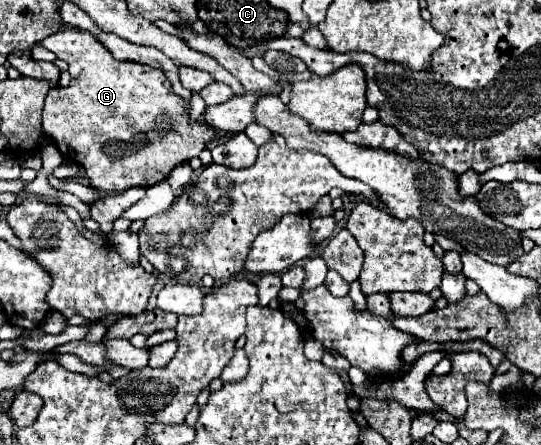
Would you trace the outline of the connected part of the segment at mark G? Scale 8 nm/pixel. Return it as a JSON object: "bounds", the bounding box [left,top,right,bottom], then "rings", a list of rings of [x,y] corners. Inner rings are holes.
{"bounds":[39,26,215,192],"rings":[[[65,26],[39,44],[55,52],[59,60],[65,60],[71,74],[69,86],[55,86],[45,98],[43,132],[65,158],[85,168],[93,188],[101,192],[119,192],[133,186],[153,186],[163,182],[177,164],[199,156],[205,144],[215,138],[215,128],[205,122],[189,120],[183,98],[173,92],[161,70],[131,60],[117,60],[89,30]]]}

